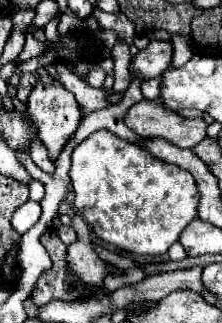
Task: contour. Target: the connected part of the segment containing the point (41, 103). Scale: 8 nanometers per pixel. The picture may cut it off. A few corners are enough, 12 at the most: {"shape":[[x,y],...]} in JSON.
{"shape":[[38,78],[30,112],[38,138],[56,162],[82,120],[58,80]]}

